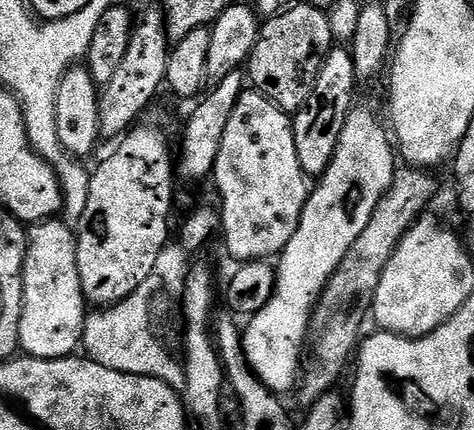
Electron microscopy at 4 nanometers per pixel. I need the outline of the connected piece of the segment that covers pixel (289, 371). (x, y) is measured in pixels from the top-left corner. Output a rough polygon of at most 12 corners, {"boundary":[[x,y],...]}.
{"boundary":[[353,107],[242,332],[271,392],[297,387],[312,312],[397,171]]}

